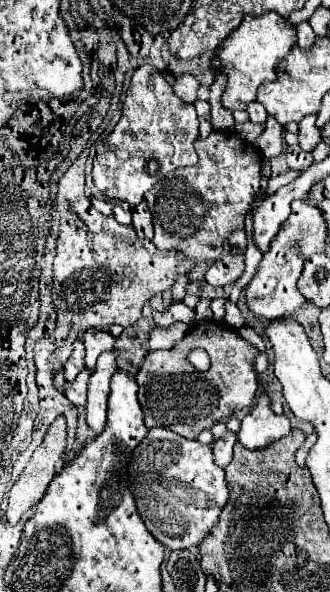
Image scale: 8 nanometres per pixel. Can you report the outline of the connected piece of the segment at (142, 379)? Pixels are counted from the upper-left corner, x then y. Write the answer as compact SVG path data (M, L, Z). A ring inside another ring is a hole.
M215 321L197 323L169 351L147 353L137 373L139 403L147 429L165 427L185 439L195 439L203 429L209 429L233 411L249 407L257 391L257 375L253 369L257 353L259 351L243 341L235 331L217 325ZM197 347L205 349L211 357L211 369L205 373L195 371L187 361L187 353Z

